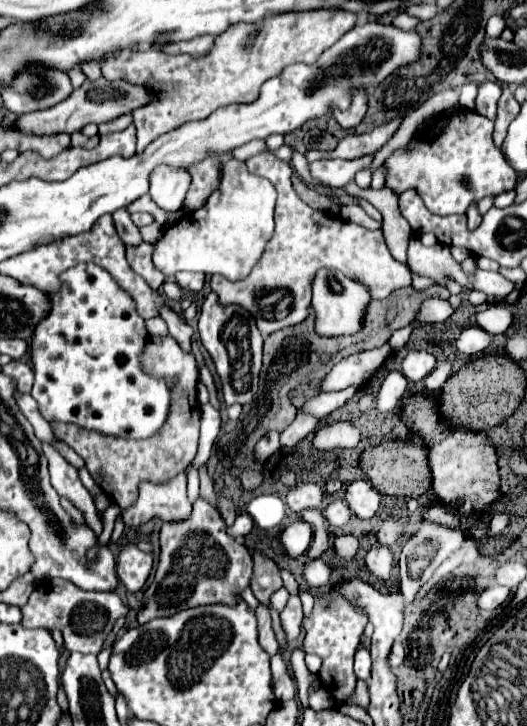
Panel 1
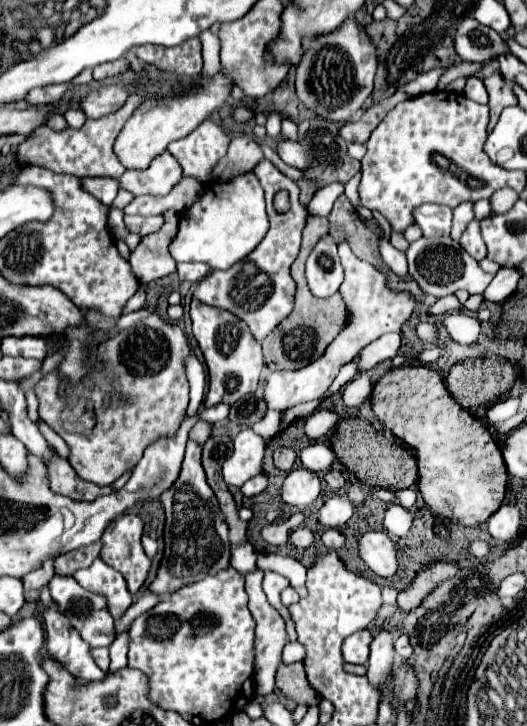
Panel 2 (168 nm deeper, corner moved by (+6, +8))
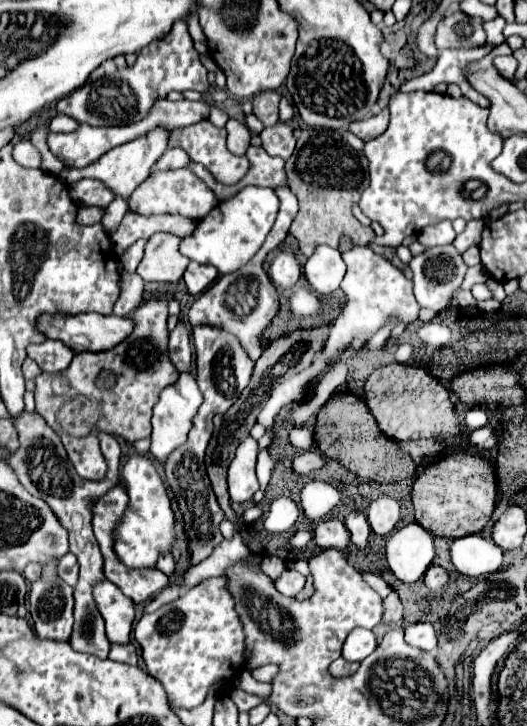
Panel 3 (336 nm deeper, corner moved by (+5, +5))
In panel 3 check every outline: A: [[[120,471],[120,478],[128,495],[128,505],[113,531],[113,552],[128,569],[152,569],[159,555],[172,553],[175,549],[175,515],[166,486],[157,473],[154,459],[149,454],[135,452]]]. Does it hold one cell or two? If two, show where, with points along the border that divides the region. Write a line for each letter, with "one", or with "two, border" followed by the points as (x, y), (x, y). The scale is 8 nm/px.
A: one

